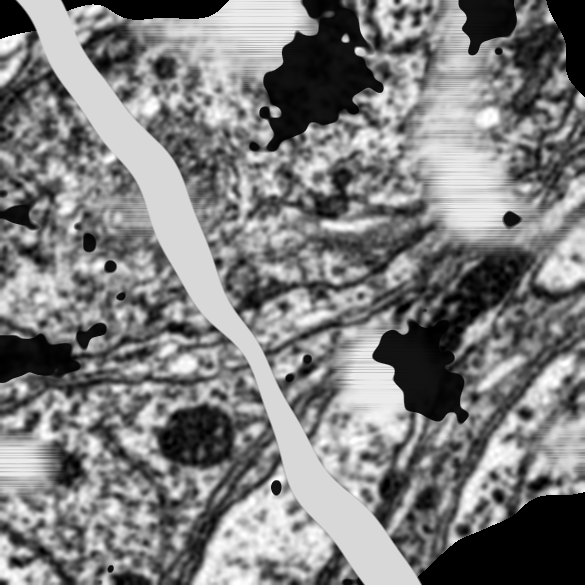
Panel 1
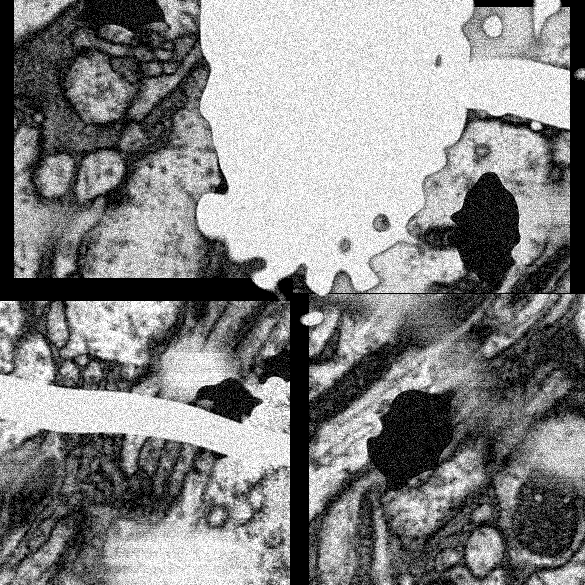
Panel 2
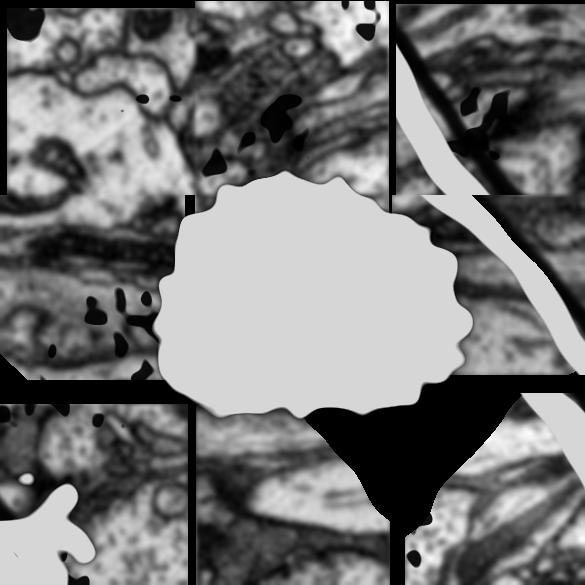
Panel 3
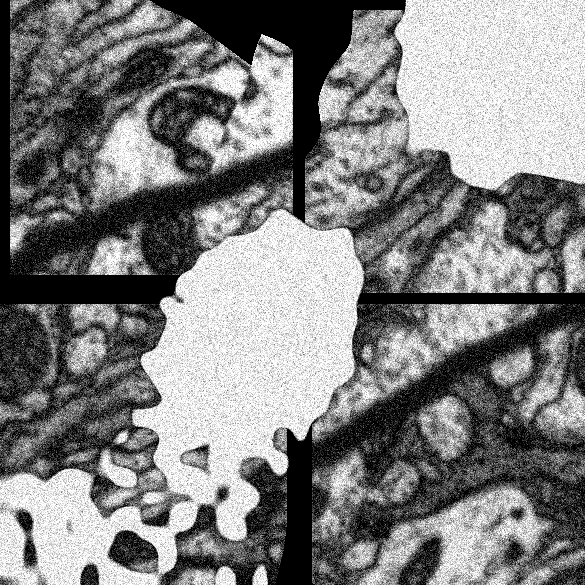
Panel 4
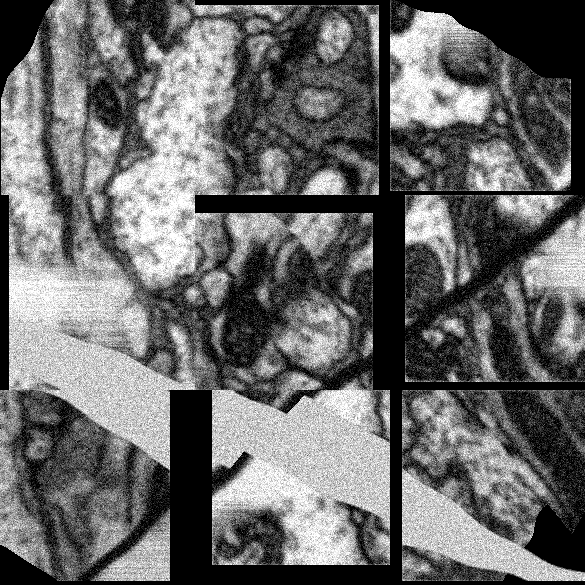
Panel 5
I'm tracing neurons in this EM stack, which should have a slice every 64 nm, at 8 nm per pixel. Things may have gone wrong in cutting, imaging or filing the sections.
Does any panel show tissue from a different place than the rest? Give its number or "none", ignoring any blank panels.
1

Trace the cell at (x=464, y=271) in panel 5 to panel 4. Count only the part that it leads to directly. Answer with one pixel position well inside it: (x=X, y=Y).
(x=59, y=391)

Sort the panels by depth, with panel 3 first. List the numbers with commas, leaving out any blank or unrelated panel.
3, 2, 4, 5

